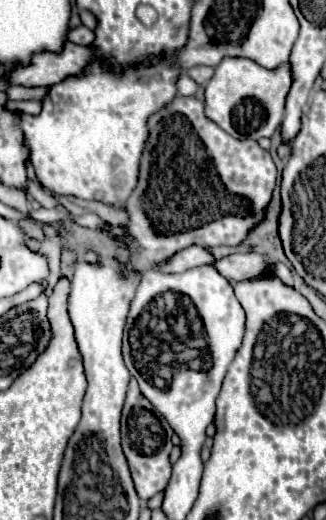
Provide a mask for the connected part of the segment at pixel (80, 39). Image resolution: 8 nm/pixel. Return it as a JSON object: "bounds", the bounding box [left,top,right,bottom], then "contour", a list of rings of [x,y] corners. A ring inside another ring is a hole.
{"bounds":[69,26,95,46],"contour":[[[79,26],[69,32],[69,40],[75,44],[81,44],[81,46],[89,46],[95,40],[95,32],[89,30],[87,26]]]}

